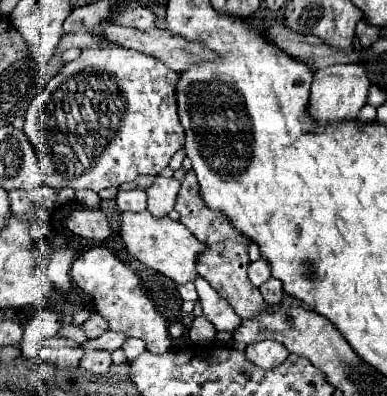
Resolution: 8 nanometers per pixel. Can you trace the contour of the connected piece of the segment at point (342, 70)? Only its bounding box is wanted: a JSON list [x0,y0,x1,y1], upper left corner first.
[309,65,371,123]

